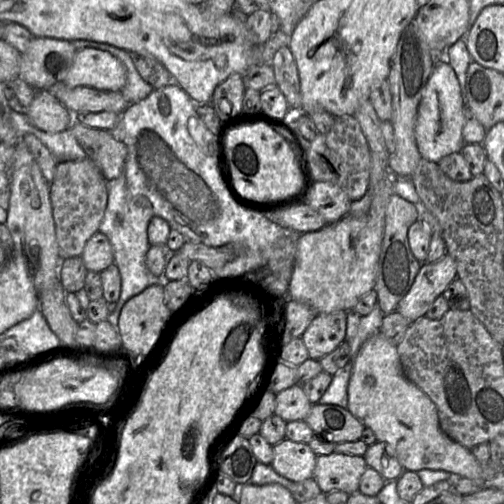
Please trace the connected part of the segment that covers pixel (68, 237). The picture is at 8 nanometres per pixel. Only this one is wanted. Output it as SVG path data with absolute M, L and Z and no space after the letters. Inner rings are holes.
M88 158L59 162L49 184L49 195L60 258L81 257L87 241L99 231L107 207L108 181Z

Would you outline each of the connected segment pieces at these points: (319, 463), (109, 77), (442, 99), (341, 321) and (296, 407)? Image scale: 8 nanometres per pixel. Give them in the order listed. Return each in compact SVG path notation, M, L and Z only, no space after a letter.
M333 452L317 456L313 477L325 494L340 490L350 495L359 490L366 468L363 456Z
M94 48L77 50L63 81L67 86L90 87L103 91L122 91L127 81L124 65L107 51Z
M447 61L437 62L426 84L415 123L416 143L422 158L438 163L443 157L462 150L465 145L462 136L463 107L460 85L454 69Z
M347 311L317 314L302 335L311 359L320 360L346 338Z
M295 384L276 395L275 414L286 422L305 421L312 405L302 385Z

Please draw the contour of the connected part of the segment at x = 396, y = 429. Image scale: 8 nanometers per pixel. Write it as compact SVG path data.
M381 332L368 338L357 355L348 384L347 409L366 428L370 428L374 432L377 441L386 445L387 452L397 458L404 470L414 472L422 469L447 471L455 477L471 479L481 488L486 488L481 463L473 455L471 449L454 441L442 430L434 402L405 376L397 346L387 340Z

